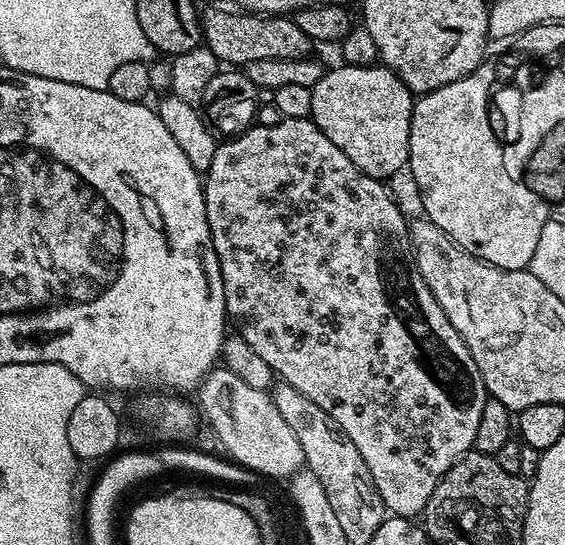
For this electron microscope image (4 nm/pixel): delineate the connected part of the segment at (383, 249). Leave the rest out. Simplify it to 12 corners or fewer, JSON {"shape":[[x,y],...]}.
{"shape":[[313,120],[204,172],[227,317],[421,517],[488,397]]}

